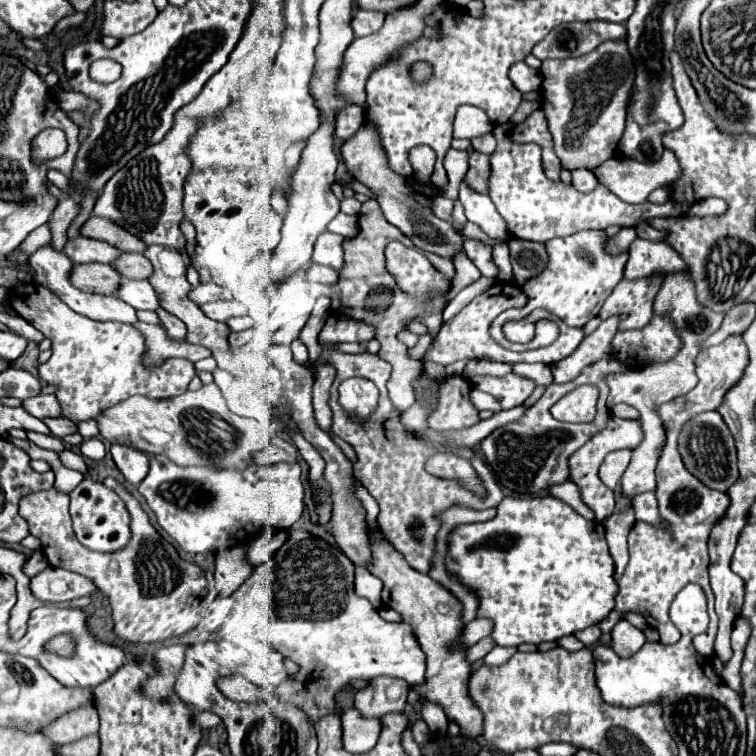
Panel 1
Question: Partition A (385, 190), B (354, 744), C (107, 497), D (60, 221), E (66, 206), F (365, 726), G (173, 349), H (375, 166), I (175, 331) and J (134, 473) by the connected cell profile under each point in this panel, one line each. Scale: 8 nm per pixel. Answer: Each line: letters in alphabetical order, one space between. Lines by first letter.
A H
B F
C
D E
G
I
J

